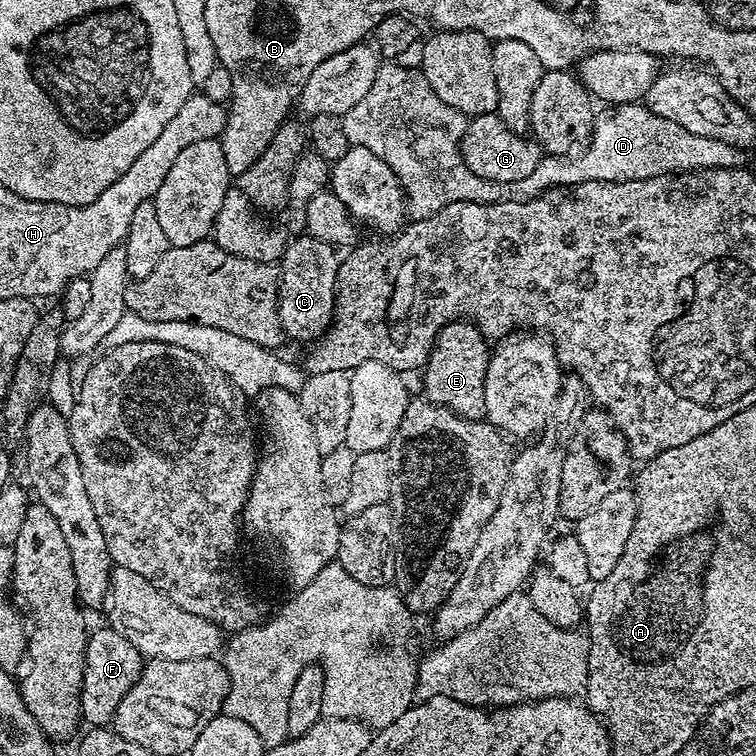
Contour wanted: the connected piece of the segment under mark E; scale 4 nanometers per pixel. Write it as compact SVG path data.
M455 320L440 332L434 353L423 369L424 392L429 401L441 404L467 420L481 419L489 411L487 406L487 378L490 361L489 341L475 323Z

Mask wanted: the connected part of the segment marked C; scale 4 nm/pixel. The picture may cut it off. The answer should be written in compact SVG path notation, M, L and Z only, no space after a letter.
M302 234L291 241L282 259L280 277L280 321L289 341L323 337L332 326L338 308L341 253L326 241Z

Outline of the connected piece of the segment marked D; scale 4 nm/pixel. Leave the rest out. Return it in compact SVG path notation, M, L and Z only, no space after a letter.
M632 101L617 104L599 113L590 146L579 154L569 156L545 155L535 176L514 185L517 197L539 196L551 188L594 181L636 181L675 172L704 171L705 168L743 168L749 153L735 144L720 139L691 135L676 122L654 114L651 107Z

